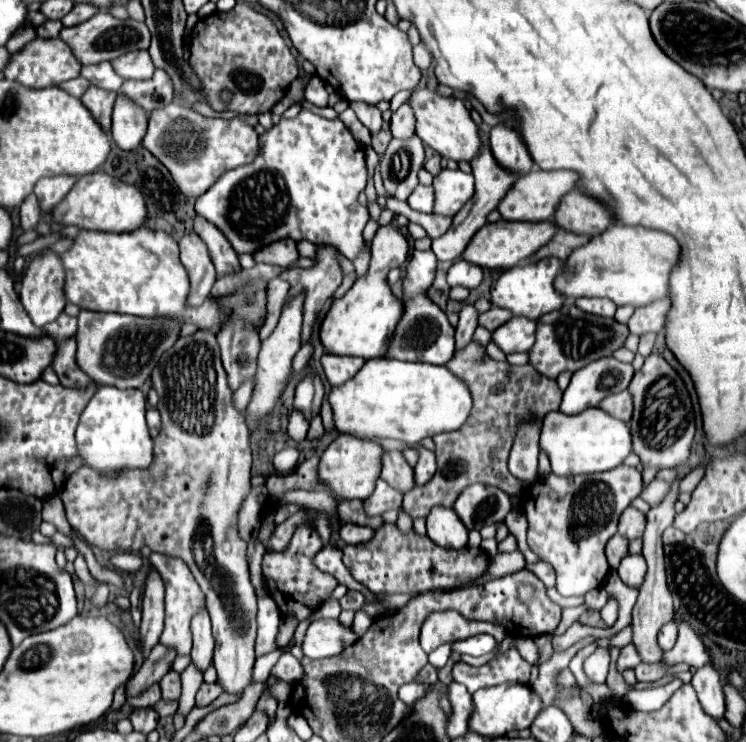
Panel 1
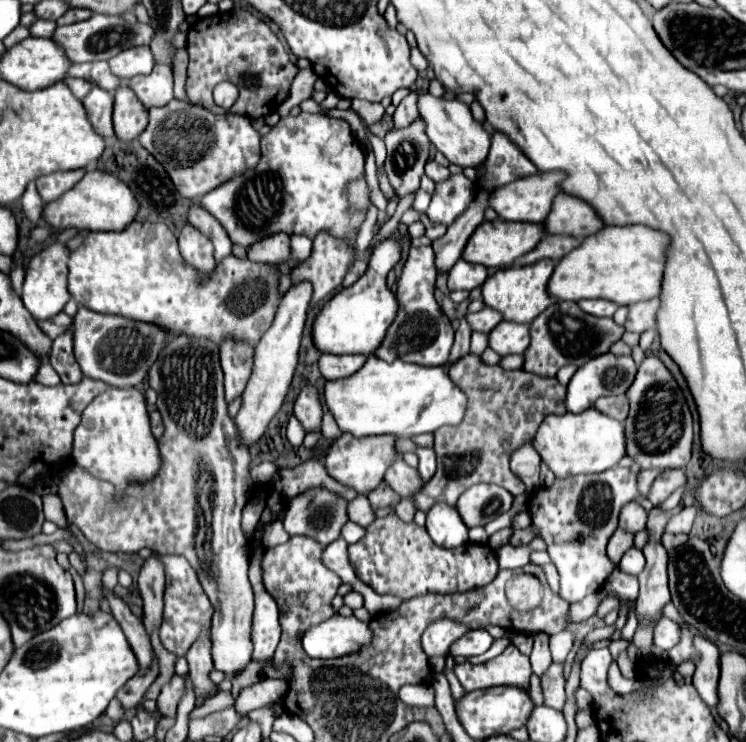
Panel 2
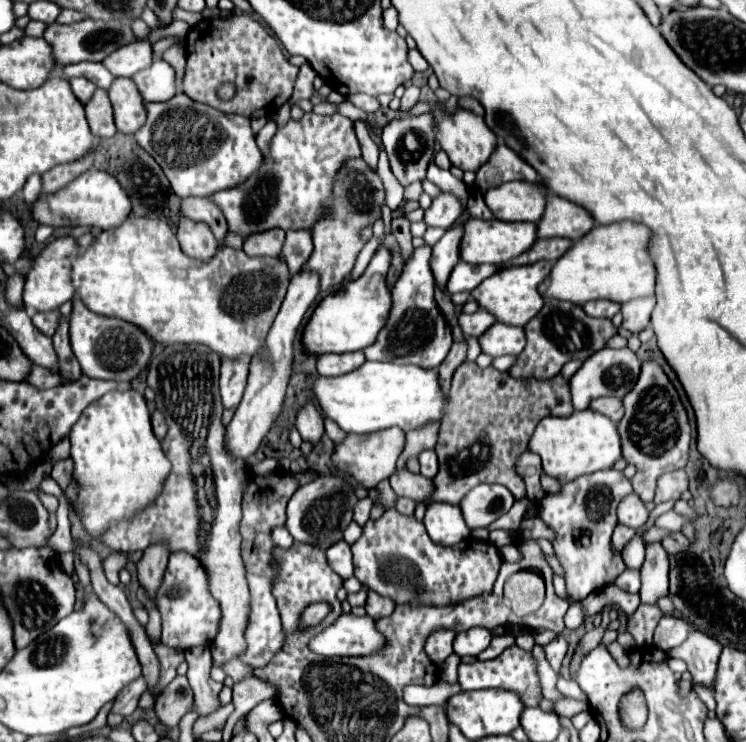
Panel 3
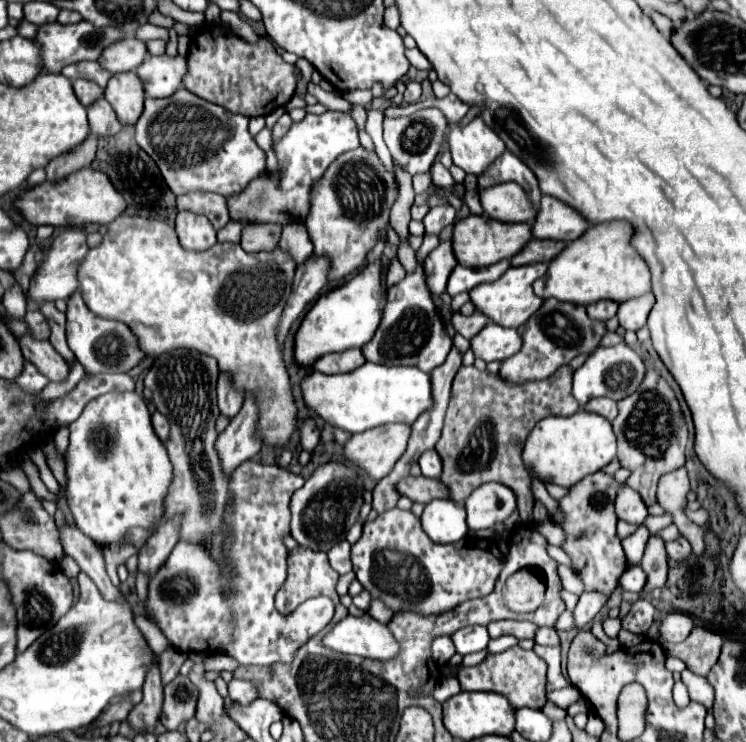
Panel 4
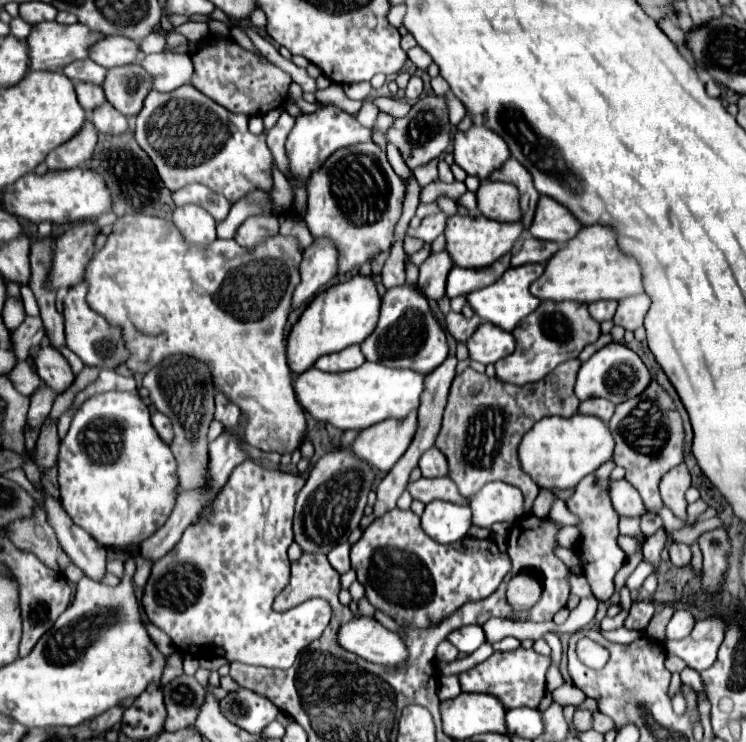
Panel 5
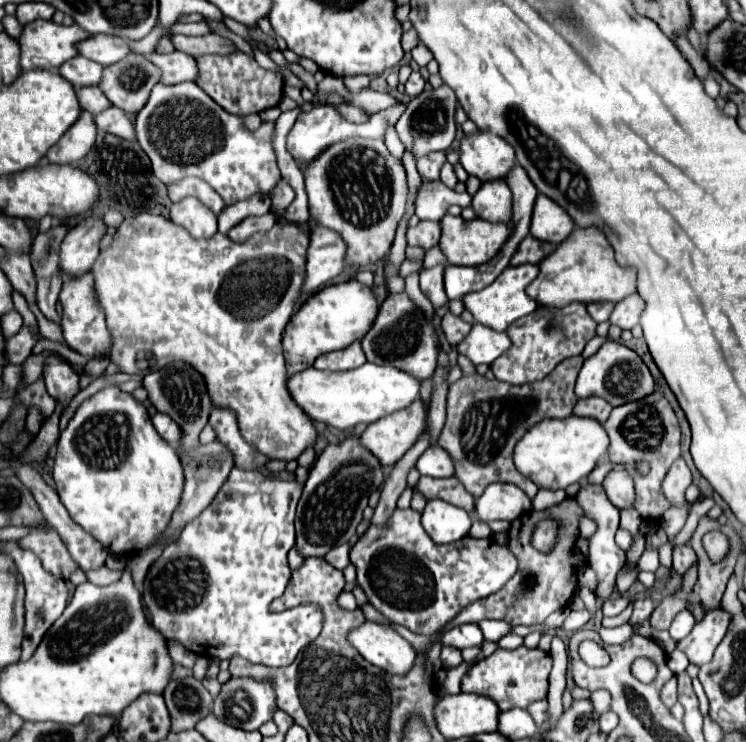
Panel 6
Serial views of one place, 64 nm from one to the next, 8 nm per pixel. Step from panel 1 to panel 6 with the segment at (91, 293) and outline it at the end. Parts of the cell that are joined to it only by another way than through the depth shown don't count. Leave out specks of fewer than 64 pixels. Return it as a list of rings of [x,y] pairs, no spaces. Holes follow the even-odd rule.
[[[138,214],[134,218],[126,218],[116,234],[112,244],[100,252],[100,256],[96,258],[94,266],[92,266],[92,276],[94,276],[94,290],[96,290],[96,298],[100,308],[106,314],[106,324],[108,330],[114,338],[114,346],[112,346],[112,362],[116,362],[120,366],[122,372],[126,374],[140,374],[146,376],[148,372],[160,370],[162,366],[166,366],[168,362],[174,360],[186,360],[190,362],[204,378],[208,384],[208,394],[212,398],[212,406],[224,406],[236,412],[238,416],[238,424],[240,424],[240,432],[244,436],[244,440],[256,448],[258,452],[276,458],[276,460],[294,460],[298,458],[306,446],[312,446],[316,440],[316,430],[312,426],[312,420],[306,416],[306,412],[292,400],[290,392],[288,392],[288,374],[286,374],[286,364],[284,364],[284,354],[282,354],[282,334],[284,328],[292,316],[294,304],[300,296],[300,286],[304,282],[304,256],[306,256],[306,248],[308,248],[308,234],[302,232],[296,226],[280,226],[276,224],[272,230],[268,232],[258,232],[256,236],[252,236],[248,242],[244,244],[236,244],[232,242],[228,236],[222,236],[220,232],[216,232],[216,236],[212,236],[210,240],[194,240],[184,228],[176,226],[172,220],[166,220],[162,216],[154,216],[154,214]]]

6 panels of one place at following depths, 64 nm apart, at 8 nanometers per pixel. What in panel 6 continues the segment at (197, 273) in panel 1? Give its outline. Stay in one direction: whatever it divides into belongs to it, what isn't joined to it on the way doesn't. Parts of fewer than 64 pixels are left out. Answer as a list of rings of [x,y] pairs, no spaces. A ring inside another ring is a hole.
[[[184,198],[170,208],[170,220],[190,232],[192,238],[212,238],[216,234],[216,216],[196,198]]]

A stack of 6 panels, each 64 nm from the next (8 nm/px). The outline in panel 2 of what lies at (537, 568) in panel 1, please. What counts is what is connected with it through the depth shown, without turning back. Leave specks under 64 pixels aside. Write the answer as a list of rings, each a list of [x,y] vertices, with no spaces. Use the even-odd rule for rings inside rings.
[[[549,563],[542,565],[542,568],[547,576],[547,581],[554,593],[558,593],[560,589],[559,574],[554,564]]]

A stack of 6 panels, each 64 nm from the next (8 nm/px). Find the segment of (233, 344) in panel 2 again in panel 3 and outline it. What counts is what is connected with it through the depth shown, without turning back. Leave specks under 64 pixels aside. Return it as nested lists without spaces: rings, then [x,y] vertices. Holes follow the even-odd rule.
[[[238,356],[232,360],[222,360],[222,374],[220,374],[220,394],[224,408],[236,408],[242,400],[246,378],[248,378],[250,356]]]

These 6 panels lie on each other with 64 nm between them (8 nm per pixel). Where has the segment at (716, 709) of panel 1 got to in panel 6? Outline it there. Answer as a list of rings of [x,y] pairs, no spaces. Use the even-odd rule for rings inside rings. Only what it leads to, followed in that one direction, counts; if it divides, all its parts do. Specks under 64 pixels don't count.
[[[710,610],[706,616],[694,626],[694,630],[688,634],[688,638],[680,640],[676,644],[678,650],[682,650],[690,664],[704,666],[708,660],[712,660],[716,646],[722,642],[726,628],[730,624],[730,614],[726,610]]]

